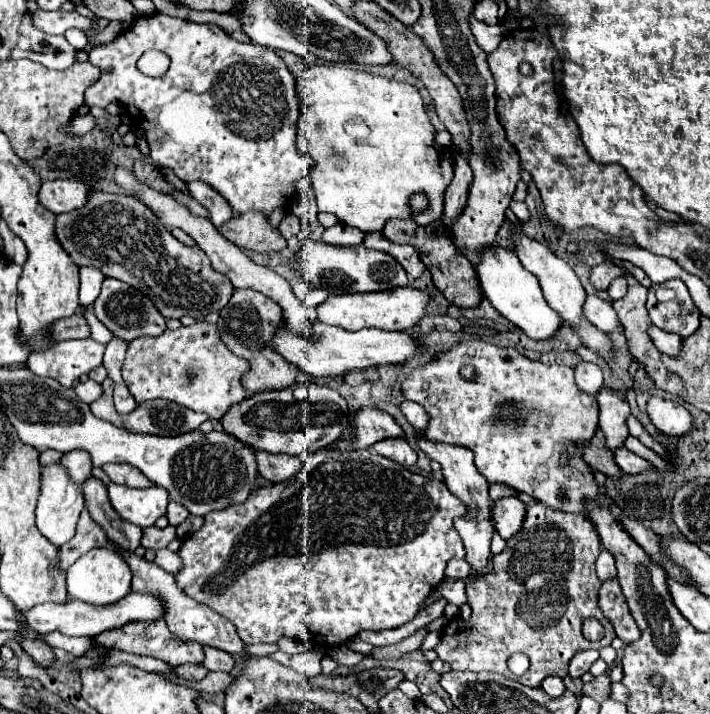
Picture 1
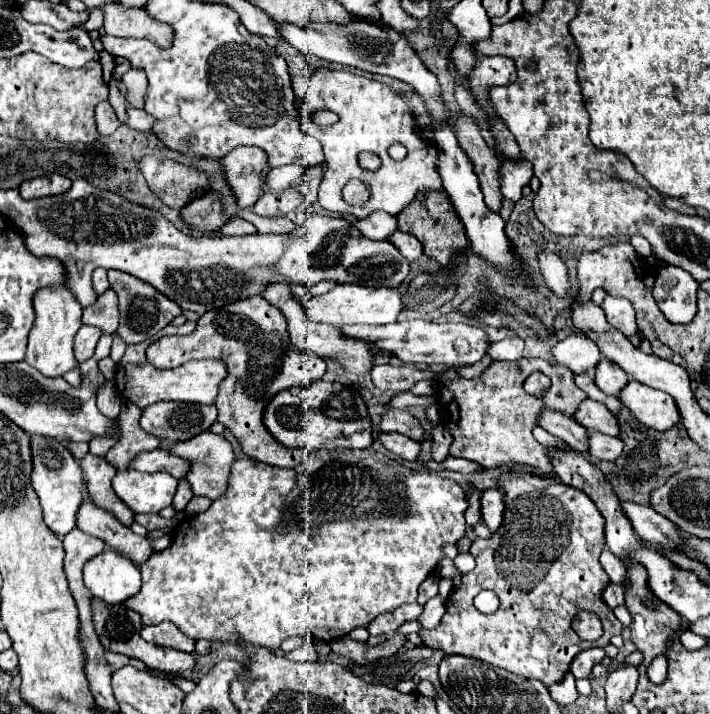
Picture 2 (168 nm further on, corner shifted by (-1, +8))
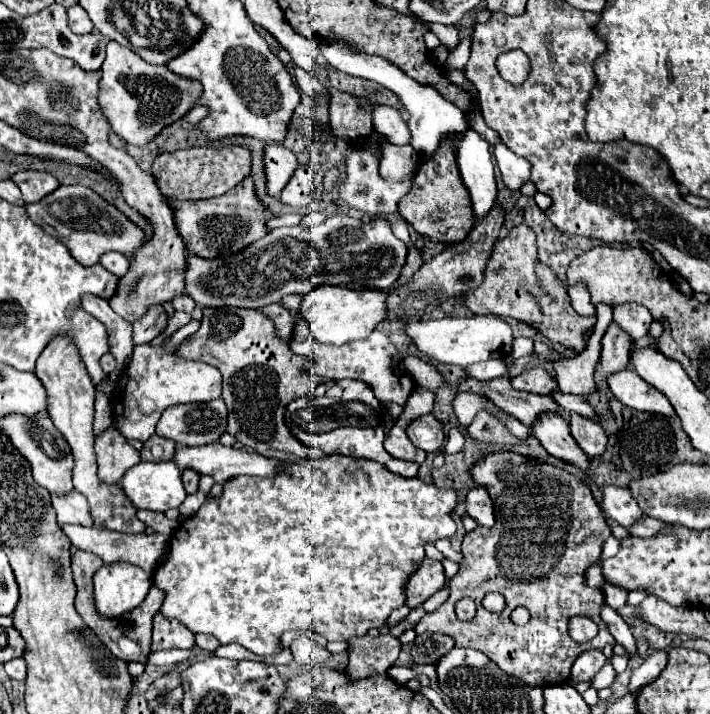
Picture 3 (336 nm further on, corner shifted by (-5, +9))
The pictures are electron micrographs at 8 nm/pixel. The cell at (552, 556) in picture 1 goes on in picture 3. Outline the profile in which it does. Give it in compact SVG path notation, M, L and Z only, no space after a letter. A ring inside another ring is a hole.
M498 452L492 456L486 456L474 464L470 470L476 484L484 486L490 492L490 498L494 502L496 510L496 524L492 528L476 528L464 536L462 542L462 554L464 562L460 564L458 574L448 582L450 598L446 604L442 604L434 614L426 614L416 626L416 634L434 634L442 632L450 638L454 638L456 646L462 648L474 648L484 652L492 662L496 662L504 672L520 678L522 682L530 686L552 686L552 684L564 684L570 678L570 668L580 652L592 650L592 648L604 648L606 644L614 644L614 638L610 636L606 624L602 624L602 618L598 612L604 608L604 596L600 588L590 588L586 584L586 570L600 562L602 544L612 534L610 526L606 524L606 518L602 510L598 508L598 502L592 498L590 488L574 474L568 474L566 470L560 470L552 464L546 464L536 458L520 456L514 452ZM488 592L500 592L506 598L506 608L500 614L488 612L480 602L484 594ZM462 598L472 598L478 606L476 616L470 622L458 620L454 606ZM524 606L530 612L530 622L524 626L516 626L510 620L510 614L514 608ZM576 614L592 618L600 632L594 640L586 644L578 644L568 634L568 620Z

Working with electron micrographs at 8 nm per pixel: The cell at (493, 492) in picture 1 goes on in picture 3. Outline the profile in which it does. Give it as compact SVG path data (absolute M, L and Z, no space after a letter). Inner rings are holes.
M358 380L320 382L308 396L296 398L286 406L284 420L286 420L286 426L290 428L290 432L302 444L306 444L310 448L320 448L324 454L344 454L344 456L352 456L352 458L370 458L370 460L384 464L388 470L392 470L394 474L400 474L404 478L414 478L418 474L420 464L398 460L384 450L384 446L382 446L382 442L384 442L384 406L376 400L376 396L372 394L372 388L364 382L358 382Z

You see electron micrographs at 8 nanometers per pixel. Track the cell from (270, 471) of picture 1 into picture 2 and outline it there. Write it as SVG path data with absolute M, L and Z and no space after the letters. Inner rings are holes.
M250 297L204 313L196 321L196 329L184 337L162 337L154 341L148 351L148 361L158 369L180 367L192 359L220 359L228 375L220 383L216 397L218 421L232 431L242 451L260 461L276 467L302 465L302 449L290 449L278 443L266 429L262 415L270 399L282 389L304 387L326 373L326 361L316 353L294 351L286 337L286 319L264 297Z

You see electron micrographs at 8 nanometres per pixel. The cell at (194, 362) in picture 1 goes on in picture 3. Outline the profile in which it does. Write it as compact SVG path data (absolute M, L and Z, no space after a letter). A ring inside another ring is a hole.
M190 320L186 326L176 330L170 338L166 338L160 346L142 344L134 348L132 360L122 370L116 384L116 394L114 394L114 400L118 404L114 406L114 424L126 438L146 442L154 434L154 428L162 410L168 406L186 404L186 402L210 402L214 398L220 398L222 376L218 368L206 362L190 362L172 354L174 348L184 338L194 334L198 328L200 328L200 322Z

